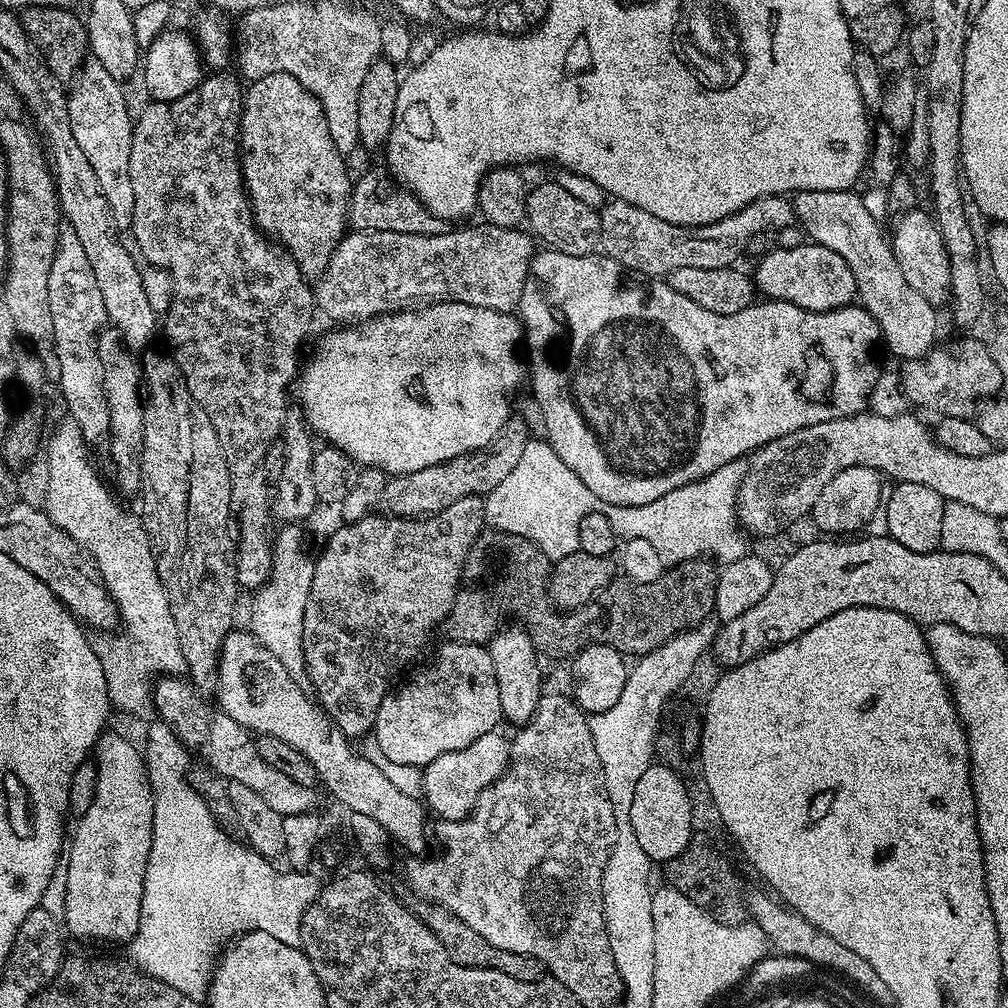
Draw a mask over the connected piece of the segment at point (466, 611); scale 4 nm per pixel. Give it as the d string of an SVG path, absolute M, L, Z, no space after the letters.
M488 530L483 533L482 536L482 548L484 544L484 572L480 572L476 576L476 585L472 589L461 591L460 595L456 598L456 605L450 610L448 617L444 619L442 625L442 632L445 632L447 639L452 642L463 642L466 644L479 644L481 646L487 645L488 641L505 627L509 623L508 616L517 616L519 623L530 634L530 638L534 642L537 653L541 657L547 658L549 656L552 660L564 660L573 658L584 648L591 646L592 644L605 644L606 646L613 647L614 650L623 653L628 658L639 658L647 654L650 650L654 650L658 646L662 646L669 638L676 636L679 632L686 632L690 628L696 628L698 625L705 623L709 619L708 616L717 611L718 608L718 568L717 565L712 565L713 561L708 558L701 558L698 560L687 560L681 564L669 567L658 578L658 582L646 582L645 584L639 584L633 580L627 578L613 579L612 583L605 586L604 591L599 593L595 598L588 601L583 608L577 608L575 610L568 610L561 614L554 607L549 594L548 594L548 581L550 579L550 561L548 555L539 548L534 542L530 542L525 536L519 536L518 534L510 534L509 532L498 532L495 530Z

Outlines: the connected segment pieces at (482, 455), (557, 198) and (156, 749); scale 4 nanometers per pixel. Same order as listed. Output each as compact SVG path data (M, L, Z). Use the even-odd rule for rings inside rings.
M509 419L499 436L486 450L473 450L458 458L450 458L441 464L426 466L426 470L414 470L401 476L393 475L387 481L383 499L388 504L387 511L393 516L423 518L454 506L458 498L467 496L487 496L498 486L498 482L510 475L510 470L518 466L522 459L522 450L526 450L530 439L528 424L524 420Z
M555 182L528 188L526 210L527 227L537 241L545 240L549 249L562 254L591 256L600 248L600 213L585 206L578 198L573 198L567 190L562 190Z
M155 722L148 728L148 745L143 745L142 751L144 759L148 765L148 781L152 784L152 793L154 794L154 830L152 831L152 845L150 846L150 858L146 866L146 878L144 879L144 889L142 890L142 914L138 922L138 930L136 937L130 942L131 959L134 961L137 969L144 972L148 976L153 976L156 980L166 982L166 986L174 986L174 990L182 990L182 994L203 997L209 991L212 983L212 974L218 963L218 957L221 955L222 949L233 938L242 932L265 932L266 934L274 934L274 938L278 938L278 942L286 942L287 944L299 945L300 927L302 926L302 918L306 914L310 903L310 892L308 896L308 888L304 884L300 884L301 873L296 870L283 870L279 872L273 861L267 860L265 856L259 854L249 848L247 843L241 842L239 839L231 840L226 833L220 829L220 824L216 821L216 816L212 813L212 808L188 785L188 755L190 749L176 737L176 732L169 724L163 722Z

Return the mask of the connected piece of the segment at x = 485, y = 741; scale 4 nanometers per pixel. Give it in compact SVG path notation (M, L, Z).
M497 730L482 734L482 738L474 738L474 742L470 742L470 746L462 746L462 750L450 750L450 754L438 754L438 758L434 758L434 762L423 765L422 789L424 788L424 796L422 795L422 800L430 809L433 817L440 820L466 818L472 813L472 808L478 802L482 790L500 779L500 776L508 769L509 760L512 759L512 745L509 737L507 735L504 737L502 732Z

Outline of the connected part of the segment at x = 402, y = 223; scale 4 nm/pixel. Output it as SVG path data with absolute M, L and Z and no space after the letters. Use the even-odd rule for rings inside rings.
M376 172L355 177L352 197L348 199L348 222L355 231L390 230L394 234L438 234L445 231L445 221L432 214L411 190L388 180L383 180Z

